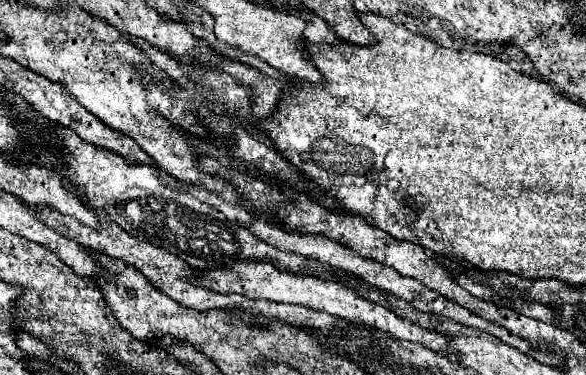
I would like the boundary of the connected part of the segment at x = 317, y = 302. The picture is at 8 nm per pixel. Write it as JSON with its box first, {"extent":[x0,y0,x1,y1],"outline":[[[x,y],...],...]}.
{"extent":[197,261,447,351],"outline":[[[241,261],[229,269],[205,269],[201,271],[201,279],[197,281],[199,285],[213,289],[217,293],[239,293],[245,295],[249,299],[267,299],[267,301],[275,301],[275,303],[297,303],[297,305],[305,305],[317,311],[327,311],[331,315],[339,315],[349,323],[365,323],[369,327],[381,329],[385,333],[389,333],[395,339],[405,339],[405,341],[413,341],[419,345],[425,345],[427,349],[433,351],[445,351],[447,349],[447,337],[429,331],[429,329],[421,329],[419,325],[413,325],[401,317],[397,317],[395,313],[387,311],[385,307],[371,303],[359,295],[355,295],[353,289],[339,285],[337,281],[323,281],[319,277],[297,277],[291,275],[287,271],[279,271],[277,267],[273,267],[271,263],[257,263],[257,261]]]}

